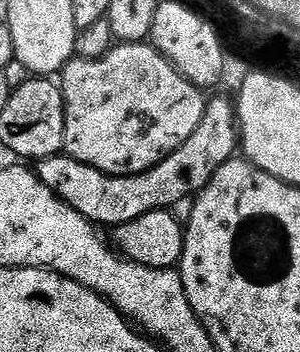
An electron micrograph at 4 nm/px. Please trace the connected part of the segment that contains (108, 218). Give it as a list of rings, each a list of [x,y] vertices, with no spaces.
[[[210,97],[205,103],[199,128],[195,128],[195,132],[191,132],[191,136],[187,136],[187,140],[179,144],[175,152],[147,172],[131,176],[104,174],[99,172],[99,168],[91,168],[91,164],[83,164],[64,152],[40,159],[35,169],[39,180],[88,222],[101,228],[112,228],[139,220],[139,216],[147,216],[147,212],[172,210],[179,200],[193,198],[209,183],[211,176],[223,168],[223,164],[234,158],[238,150],[238,107],[234,99]]]

